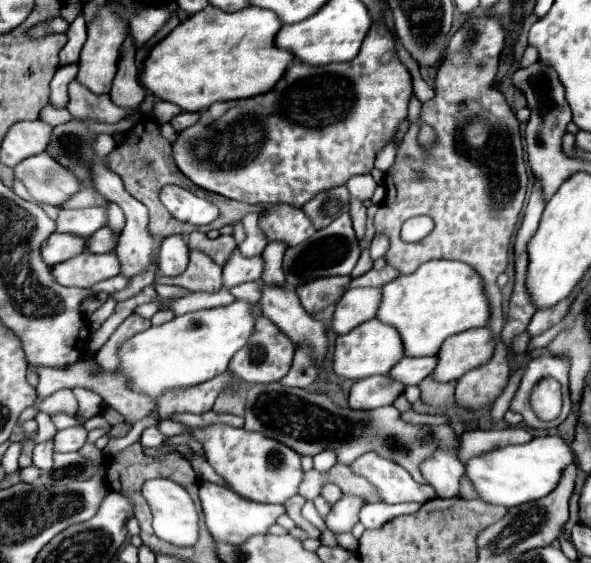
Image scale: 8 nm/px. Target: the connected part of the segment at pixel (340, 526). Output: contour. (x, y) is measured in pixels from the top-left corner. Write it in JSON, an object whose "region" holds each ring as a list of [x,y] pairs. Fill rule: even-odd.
{"region":[[[342,494],[342,498],[332,506],[330,514],[326,516],[326,524],[334,532],[350,532],[352,526],[358,522],[358,512],[364,506],[364,498]]]}

